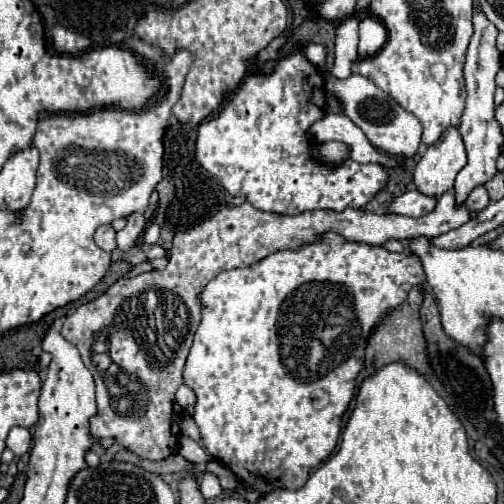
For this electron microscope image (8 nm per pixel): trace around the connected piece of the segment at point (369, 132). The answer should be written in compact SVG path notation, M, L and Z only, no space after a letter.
M331 73L325 77L325 89L329 95L341 101L345 115L359 125L373 147L399 155L399 157L413 157L421 145L421 123L415 115L405 111L397 101L393 101L387 93L383 93L373 81L365 79L363 75L349 75L347 79L335 79Z

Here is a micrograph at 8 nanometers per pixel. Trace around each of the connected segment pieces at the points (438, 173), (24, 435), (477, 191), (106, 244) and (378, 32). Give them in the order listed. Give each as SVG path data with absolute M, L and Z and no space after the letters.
M455 127L443 133L443 139L429 145L413 171L413 183L417 191L429 197L439 197L453 189L457 173L465 167L465 145Z
M13 427L13 429L9 431L9 437L7 437L7 447L9 447L17 457L21 457L23 453L27 453L29 447L31 447L31 433L29 433L29 429Z
M481 185L481 187L475 187L473 193L469 195L469 199L465 201L467 209L471 215L477 215L479 211L483 211L487 205L489 205L489 195L487 195L487 189Z
M101 225L95 231L95 243L103 249L103 251L113 251L117 247L115 243L115 229L111 225Z
M363 17L359 21L359 57L375 55L387 41L387 29L377 17Z

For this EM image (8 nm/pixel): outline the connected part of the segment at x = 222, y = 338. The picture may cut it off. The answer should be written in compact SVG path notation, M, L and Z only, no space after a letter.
M331 231L325 233L319 241L309 243L309 245L303 245L299 251L275 251L275 253L271 253L269 257L265 257L265 259L261 259L259 263L249 265L249 267L245 267L245 269L221 271L213 281L209 281L209 285L205 287L205 291L203 291L203 295L201 295L201 299L203 299L203 303L205 303L205 307L203 307L203 321L201 321L197 333L195 333L195 341L193 341L193 347L191 347L191 351L189 351L187 365L185 365L185 371L183 371L185 385L189 385L189 387L195 391L195 395L197 395L197 405L195 405L193 419L195 419L195 423L197 423L199 431L201 431L201 441L203 441L205 449L207 449L215 459L219 459L221 463L225 463L225 465L239 477L239 481L251 483L251 487L257 489L259 493L269 493L269 491L273 491L273 489L299 489L299 487L303 487L305 481L307 481L307 477L309 477L309 473L311 473L311 469L315 469L317 465L321 465L321 463L333 453L333 449L337 447L339 433L341 433L341 423L343 423L343 415L345 415L345 411L349 409L349 403L351 403L351 399L353 399L355 393L357 393L357 375L359 375L359 371L365 367L365 347L367 347L367 343L369 343L371 333L383 323L383 319L385 319L393 309L397 309L397 307L407 299L409 289L415 287L415 285L419 285L419 283L423 283L423 281L425 281L425 271L423 271L421 259L419 259L417 255L413 255L413 253L391 253L391 251L387 251L387 249L383 249L383 247L369 247L369 245L361 245L361 243L349 243L349 241L341 239L341 235L331 233Z

